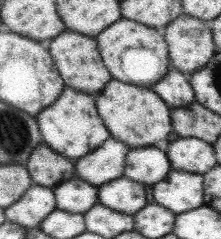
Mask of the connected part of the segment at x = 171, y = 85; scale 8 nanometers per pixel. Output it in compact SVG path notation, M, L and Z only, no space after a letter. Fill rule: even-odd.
M171 67L167 74L150 87L170 109L189 105L194 93L188 83L188 76Z

